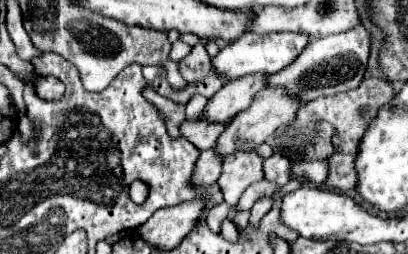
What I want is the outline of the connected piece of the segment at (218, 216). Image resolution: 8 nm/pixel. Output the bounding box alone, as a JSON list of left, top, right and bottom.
[206,203,232,233]

